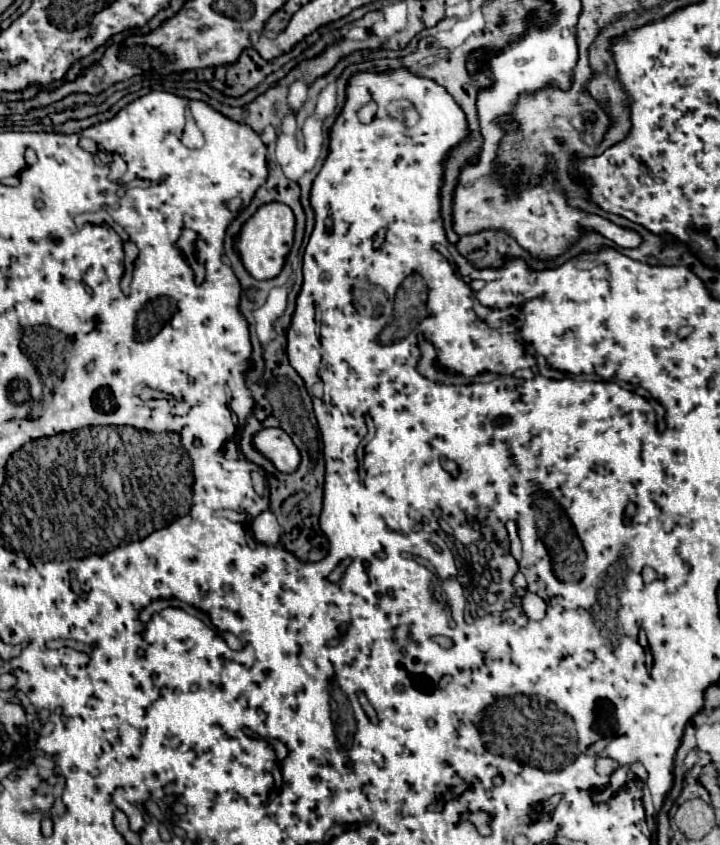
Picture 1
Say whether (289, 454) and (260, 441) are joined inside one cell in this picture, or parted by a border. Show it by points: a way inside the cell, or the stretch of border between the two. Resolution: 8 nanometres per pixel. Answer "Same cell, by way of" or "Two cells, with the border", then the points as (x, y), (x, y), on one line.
Same cell, by way of (276, 444)

